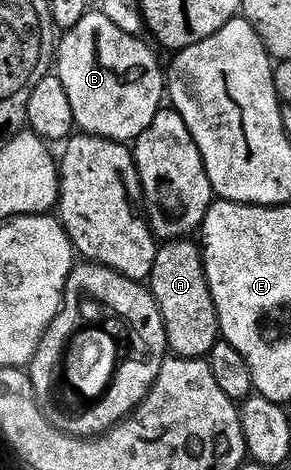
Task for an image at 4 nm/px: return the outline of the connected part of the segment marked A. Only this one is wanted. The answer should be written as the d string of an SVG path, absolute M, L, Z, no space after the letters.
M172 240L161 245L152 269L150 289L164 317L168 344L173 355L182 358L204 358L222 338L222 323L216 314L216 304L208 287L204 256L192 240Z

